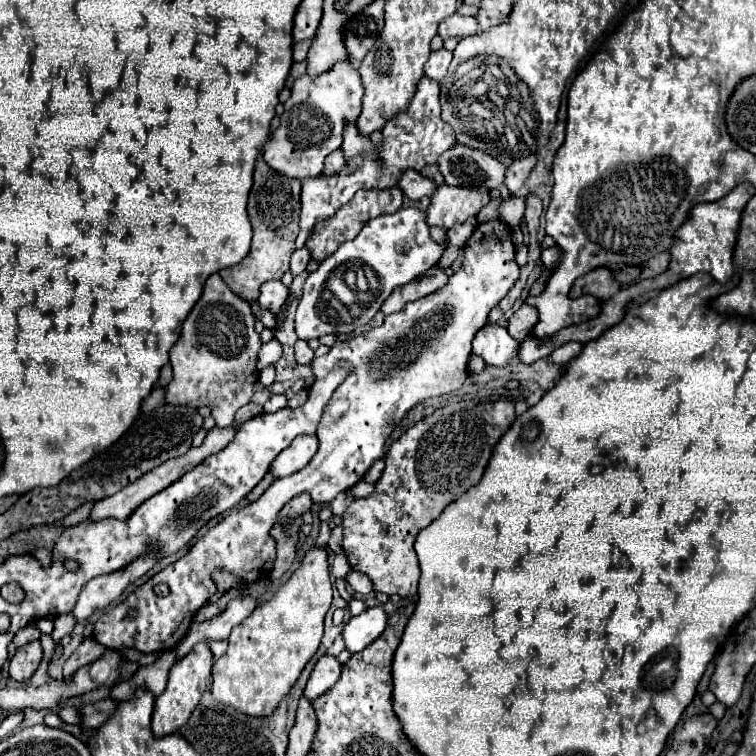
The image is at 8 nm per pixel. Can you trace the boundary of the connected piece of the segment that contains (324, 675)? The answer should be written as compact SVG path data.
M323 655L317 661L317 665L315 665L315 669L313 669L313 673L311 673L309 681L307 681L303 697L307 697L309 701L315 701L321 693L329 691L337 683L339 673L341 673L339 661L333 655Z

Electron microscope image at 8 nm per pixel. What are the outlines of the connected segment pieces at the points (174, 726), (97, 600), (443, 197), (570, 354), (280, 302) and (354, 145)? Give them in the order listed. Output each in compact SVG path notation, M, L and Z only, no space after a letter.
M199 643L197 647L193 647L193 651L185 659L179 659L179 663L171 667L167 687L155 699L155 711L153 711L153 721L151 721L151 731L155 737L171 735L189 721L193 707L197 707L197 703L201 701L201 695L207 691L207 685L211 681L211 667L213 667L213 655L207 643Z
M145 555L141 559L135 559L135 563L131 563L131 567L115 571L113 575L101 575L97 579L91 579L81 589L81 595L73 609L75 619L85 621L97 609L105 609L109 603L113 603L115 599L121 597L121 593L129 587L129 583L135 583L139 577L143 577L153 565L155 565L155 559Z
M441 185L427 207L427 225L449 231L465 219L475 217L489 203L487 187L449 187Z
M569 341L569 343L565 343L563 347L559 347L557 351L553 351L547 359L553 361L553 363L567 363L567 361L571 361L575 355L579 355L581 349L583 349L583 343Z
M267 281L261 285L259 305L277 315L285 307L287 297L289 297L289 289L281 281Z
M347 123L345 131L343 131L341 151L343 151L345 159L353 159L357 155L373 155L375 147L373 147L371 139L359 135L359 131L357 131L357 127L353 123Z

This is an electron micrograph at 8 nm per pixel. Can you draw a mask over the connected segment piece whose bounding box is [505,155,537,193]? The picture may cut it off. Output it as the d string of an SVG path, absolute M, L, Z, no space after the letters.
M531 155L525 157L525 159L517 159L517 161L513 161L509 165L509 171L507 171L507 177L505 177L505 185L507 185L507 189L511 193L517 193L525 185L525 181L527 181L529 173L533 171L535 163L537 163L537 159L534 155Z

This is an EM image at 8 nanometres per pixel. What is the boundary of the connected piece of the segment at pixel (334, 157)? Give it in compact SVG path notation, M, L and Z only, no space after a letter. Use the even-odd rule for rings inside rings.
M341 151L329 153L327 159L325 159L323 175L333 175L333 173L339 173L341 169L343 169L343 155L341 155Z

